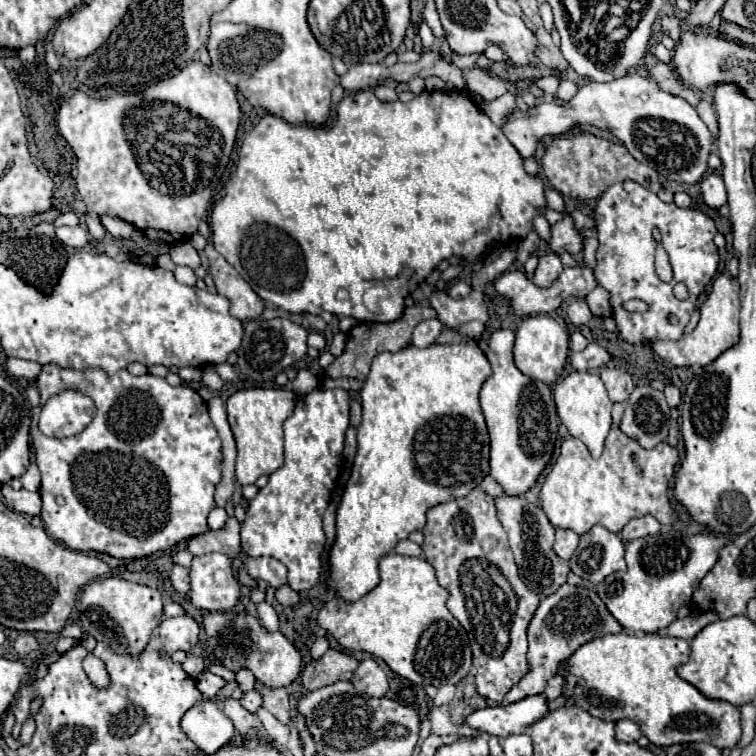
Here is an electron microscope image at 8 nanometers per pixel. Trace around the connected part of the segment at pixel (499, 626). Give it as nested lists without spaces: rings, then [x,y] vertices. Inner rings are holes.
[[[474,488],[462,498],[432,506],[426,512],[426,520],[422,550],[436,570],[438,584],[450,594],[448,610],[468,632],[472,664],[476,668],[476,690],[486,700],[502,702],[508,690],[528,674],[526,628],[540,598],[518,576],[506,532],[496,518],[492,496]]]

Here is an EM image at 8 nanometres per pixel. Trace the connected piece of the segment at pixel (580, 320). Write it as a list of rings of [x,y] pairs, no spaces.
[[[574,300],[570,306],[568,306],[568,312],[566,312],[568,320],[572,326],[580,328],[580,326],[586,326],[590,320],[592,320],[592,312],[588,310],[588,304],[584,300]]]

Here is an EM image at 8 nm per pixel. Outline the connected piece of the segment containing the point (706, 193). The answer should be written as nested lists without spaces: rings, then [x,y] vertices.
[[[708,174],[700,180],[700,190],[702,190],[702,198],[710,208],[720,208],[726,204],[726,186],[724,180],[716,174]]]

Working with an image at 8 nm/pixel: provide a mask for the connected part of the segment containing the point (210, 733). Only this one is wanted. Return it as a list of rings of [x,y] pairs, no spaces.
[[[214,702],[192,706],[184,714],[180,726],[186,736],[196,742],[196,746],[206,754],[216,754],[222,746],[236,738],[236,728],[232,720]]]

